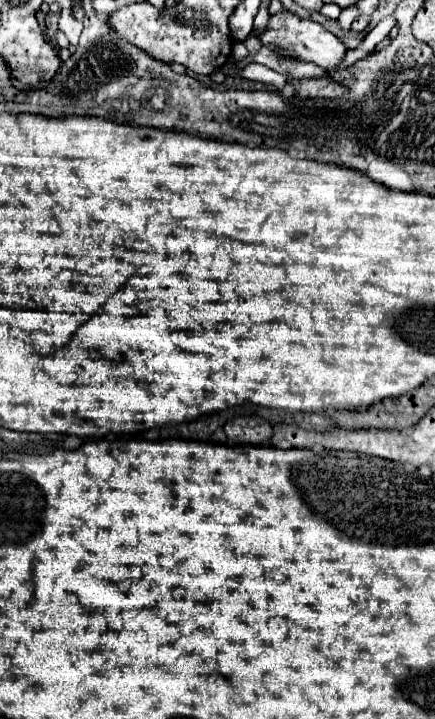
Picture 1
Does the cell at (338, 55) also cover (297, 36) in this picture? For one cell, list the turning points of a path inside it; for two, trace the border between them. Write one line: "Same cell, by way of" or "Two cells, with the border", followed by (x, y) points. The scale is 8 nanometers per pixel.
Same cell, by way of (317, 46)

